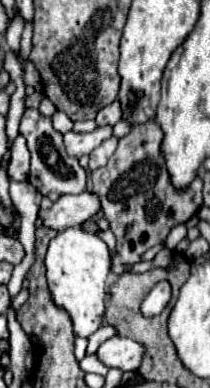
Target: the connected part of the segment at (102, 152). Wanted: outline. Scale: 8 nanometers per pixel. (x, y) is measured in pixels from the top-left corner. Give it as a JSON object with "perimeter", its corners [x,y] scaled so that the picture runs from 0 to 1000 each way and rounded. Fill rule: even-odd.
{"perimeter":[[[519,353],[519,358],[500,358],[462,384],[443,384],[433,399],[424,399],[424,436],[452,441],[462,430],[500,425],[500,420],[519,415],[519,405],[548,394],[557,369],[567,369],[557,353]]]}

